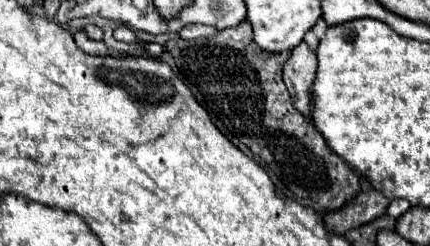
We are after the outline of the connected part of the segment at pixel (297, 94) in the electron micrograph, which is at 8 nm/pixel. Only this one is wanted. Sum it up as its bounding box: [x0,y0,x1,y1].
[283,42,317,120]

